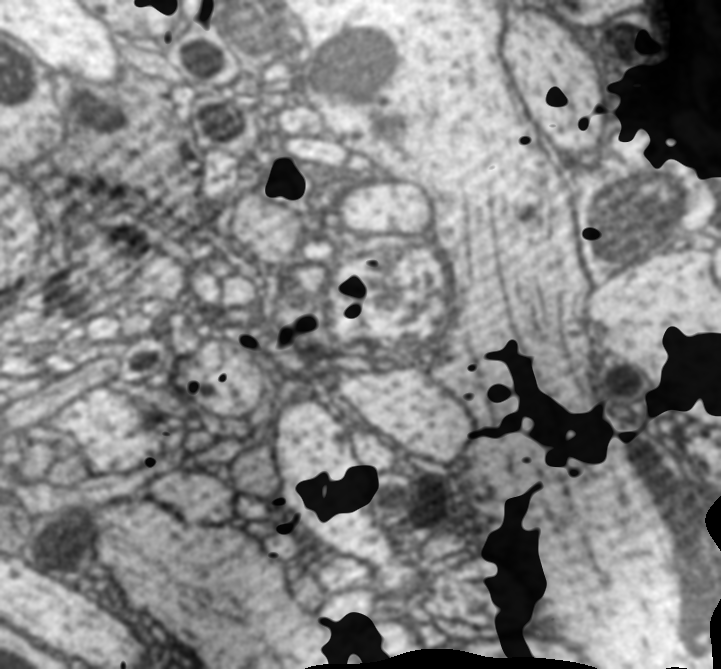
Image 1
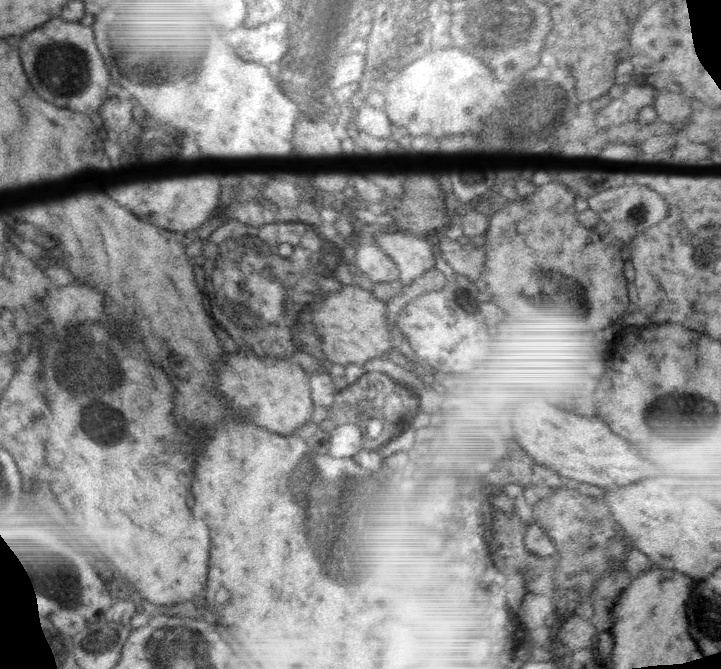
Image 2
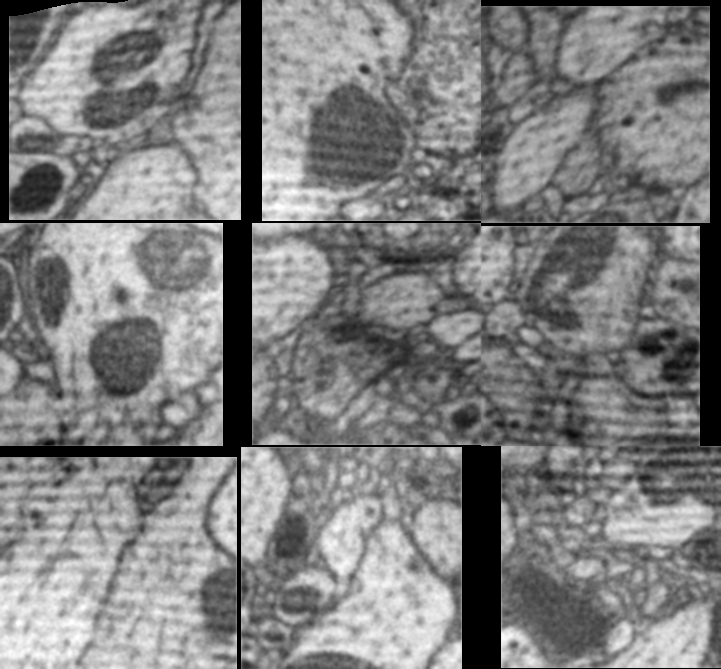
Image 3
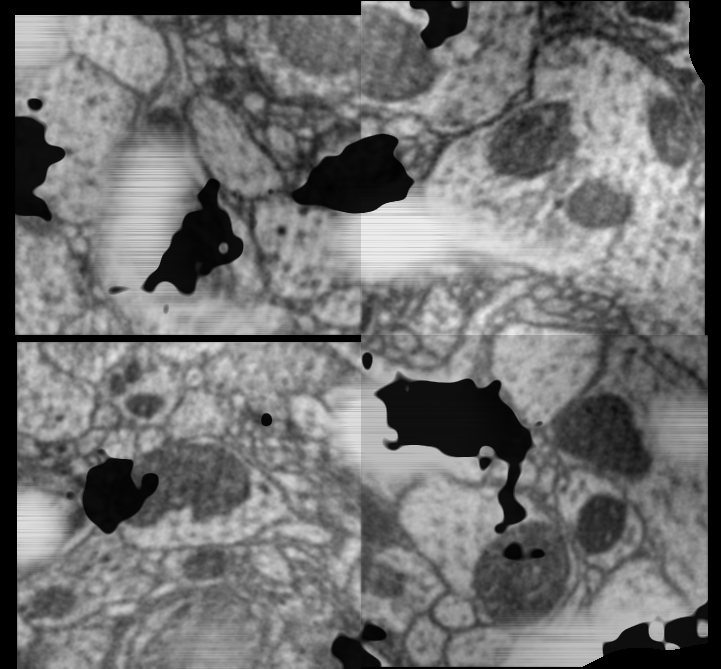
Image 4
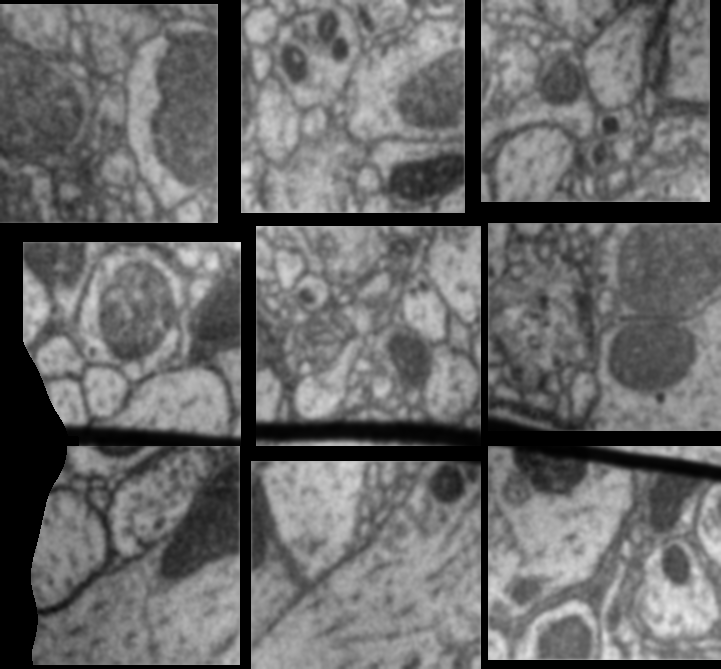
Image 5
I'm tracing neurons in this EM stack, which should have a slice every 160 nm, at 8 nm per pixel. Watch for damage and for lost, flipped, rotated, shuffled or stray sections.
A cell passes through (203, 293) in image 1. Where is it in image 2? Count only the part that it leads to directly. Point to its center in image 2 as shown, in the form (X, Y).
(412, 255)

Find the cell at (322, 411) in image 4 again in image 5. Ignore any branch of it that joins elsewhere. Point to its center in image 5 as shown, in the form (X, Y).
(289, 266)

